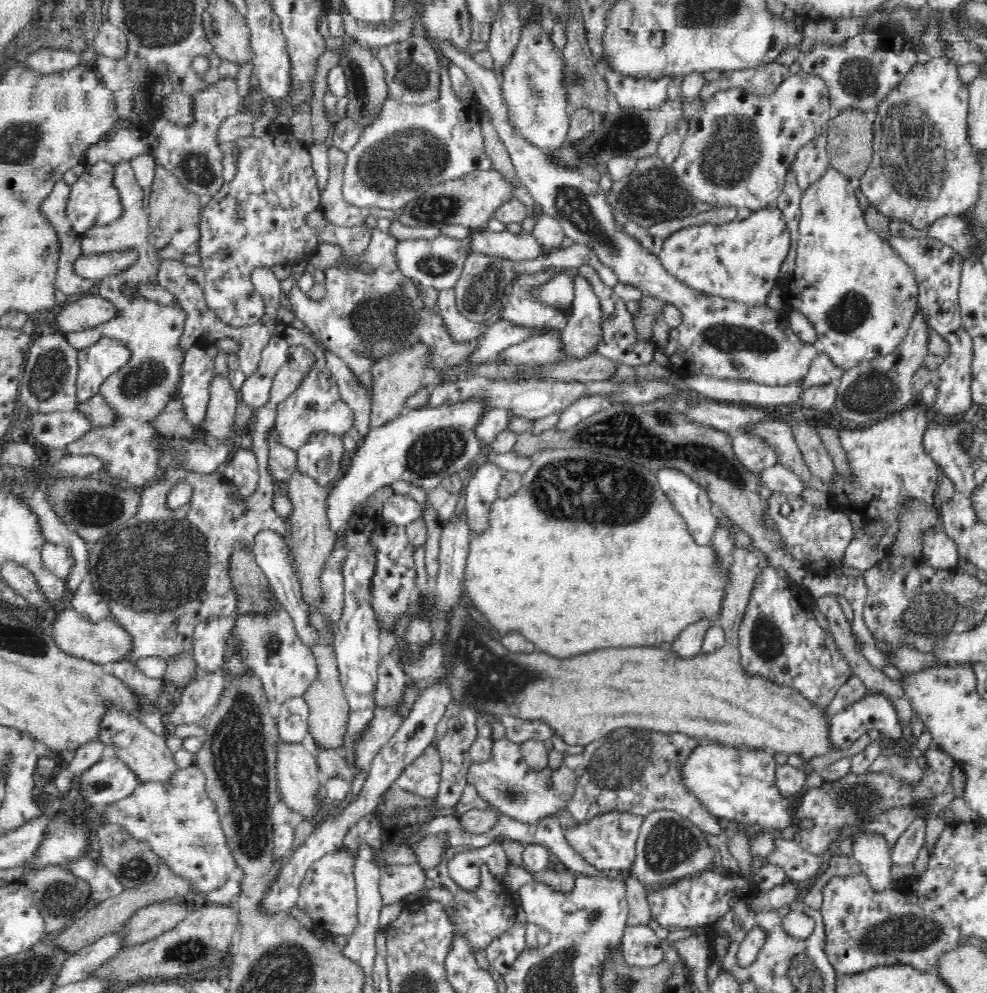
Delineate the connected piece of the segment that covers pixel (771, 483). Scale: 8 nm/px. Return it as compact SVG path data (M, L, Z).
M778 463L756 477L759 490L760 486L765 484L772 494L799 497L804 490L802 481L797 475L792 474L787 468L780 466Z

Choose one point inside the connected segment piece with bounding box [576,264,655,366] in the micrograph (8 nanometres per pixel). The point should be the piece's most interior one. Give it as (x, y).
(620, 345)

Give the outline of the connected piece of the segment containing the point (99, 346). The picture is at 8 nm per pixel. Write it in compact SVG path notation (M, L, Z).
M103 336L94 344L82 347L77 358L78 400L81 404L99 394L100 384L128 362L130 351L121 340Z

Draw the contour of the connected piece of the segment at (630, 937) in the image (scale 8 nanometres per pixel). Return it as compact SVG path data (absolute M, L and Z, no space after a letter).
M628 926L622 940L622 962L630 968L646 968L658 964L665 946L647 926Z

